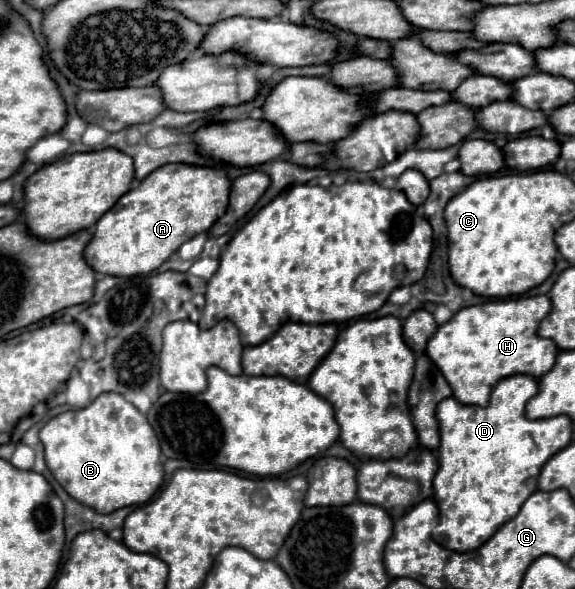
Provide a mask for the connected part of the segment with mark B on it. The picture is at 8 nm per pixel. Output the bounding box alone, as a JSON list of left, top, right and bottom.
[39,392,163,514]

